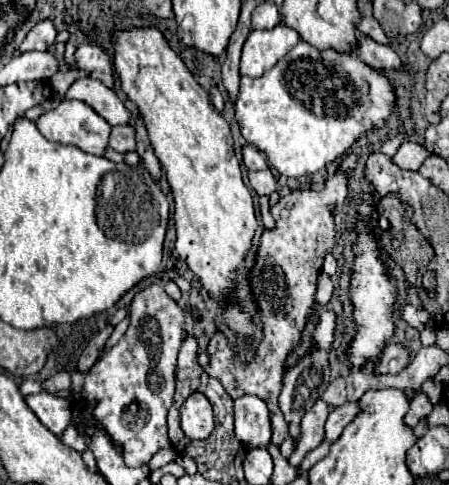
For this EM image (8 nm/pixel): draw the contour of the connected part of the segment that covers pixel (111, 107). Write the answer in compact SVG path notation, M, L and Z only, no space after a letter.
M79 79L75 81L69 91L65 93L65 99L79 99L91 105L109 125L127 125L131 121L129 109L123 105L123 101L117 97L113 89L103 85L95 79Z

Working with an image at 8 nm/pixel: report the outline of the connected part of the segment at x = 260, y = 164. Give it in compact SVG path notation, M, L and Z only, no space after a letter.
M247 145L243 147L243 163L247 167L247 171L259 171L259 169L267 169L267 159L263 153L259 153L255 147Z

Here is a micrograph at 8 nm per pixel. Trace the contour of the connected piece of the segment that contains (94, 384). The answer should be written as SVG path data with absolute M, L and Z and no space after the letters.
M161 285L139 291L129 305L129 327L119 343L85 375L83 397L97 401L93 417L121 447L127 467L147 465L163 447L171 447L167 435L167 411L175 393L177 353L185 339L185 315Z

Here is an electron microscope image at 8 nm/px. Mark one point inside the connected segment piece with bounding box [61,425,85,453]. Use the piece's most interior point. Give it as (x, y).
(70, 437)

